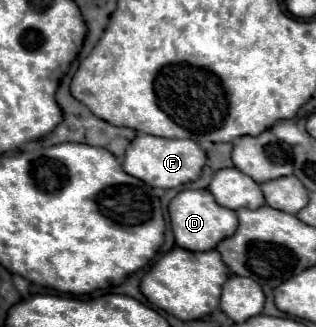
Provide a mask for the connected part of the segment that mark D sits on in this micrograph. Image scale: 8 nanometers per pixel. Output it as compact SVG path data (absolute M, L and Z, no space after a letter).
M182 190L182 192L178 192L168 204L168 214L170 214L176 246L180 246L184 250L192 250L192 252L214 250L220 240L232 236L238 228L236 212L216 204L214 196L208 190Z

